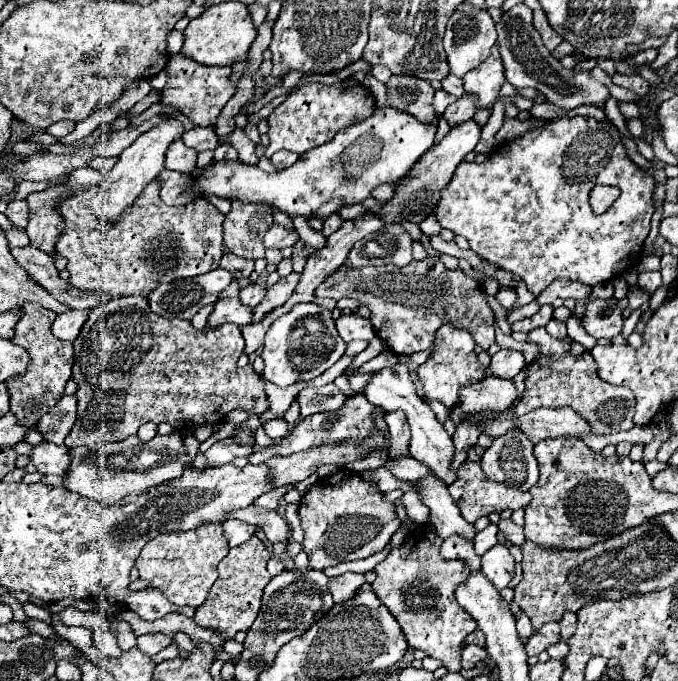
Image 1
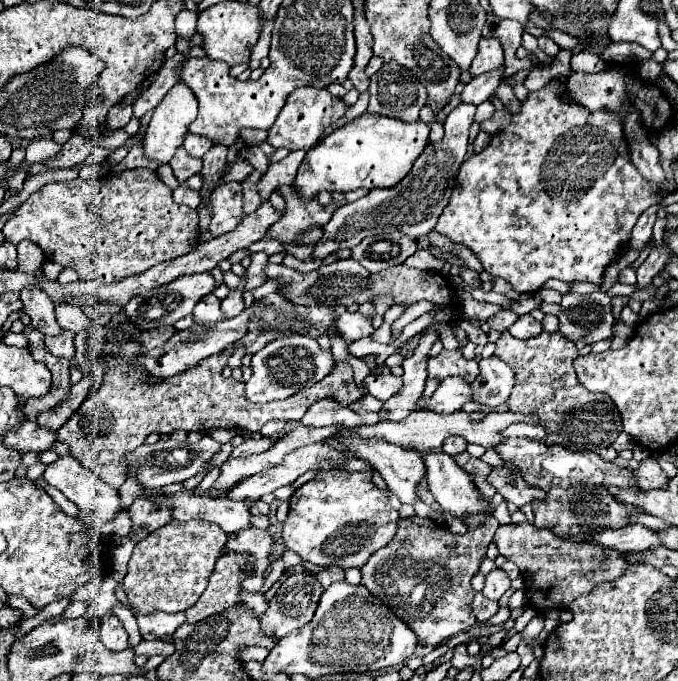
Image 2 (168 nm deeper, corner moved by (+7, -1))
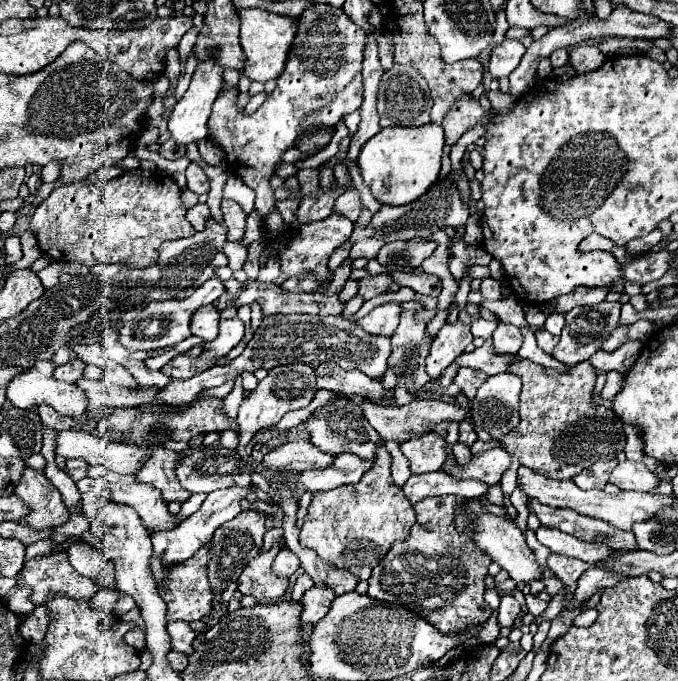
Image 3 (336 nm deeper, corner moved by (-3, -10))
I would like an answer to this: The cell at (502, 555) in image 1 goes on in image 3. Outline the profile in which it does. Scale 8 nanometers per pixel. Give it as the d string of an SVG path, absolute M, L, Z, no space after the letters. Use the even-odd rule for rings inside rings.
M503 595L501 605L499 605L499 625L501 627L513 627L519 611L521 611L519 601L513 595Z

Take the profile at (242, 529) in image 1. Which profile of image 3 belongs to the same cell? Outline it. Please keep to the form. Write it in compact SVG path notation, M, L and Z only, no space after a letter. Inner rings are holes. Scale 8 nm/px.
M287 547L279 551L275 563L273 563L273 573L275 575L283 575L283 577L291 577L295 573L301 571L301 561L295 553L291 553Z

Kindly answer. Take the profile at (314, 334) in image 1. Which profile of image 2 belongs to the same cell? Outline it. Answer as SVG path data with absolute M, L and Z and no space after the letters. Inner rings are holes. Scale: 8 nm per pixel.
M289 334L285 338L277 338L273 342L267 342L253 356L251 360L253 376L245 386L245 394L251 402L259 402L259 404L271 400L283 400L325 378L333 368L333 364L335 364L333 352L323 350L311 334Z

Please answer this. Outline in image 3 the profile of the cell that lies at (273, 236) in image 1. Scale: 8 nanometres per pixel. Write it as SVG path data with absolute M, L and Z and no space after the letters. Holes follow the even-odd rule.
M347 189L335 203L333 211L341 211L341 215L345 215L347 219L351 219L353 223L357 221L357 217L361 215L361 211L365 209L361 197L359 197L359 191L357 189Z

